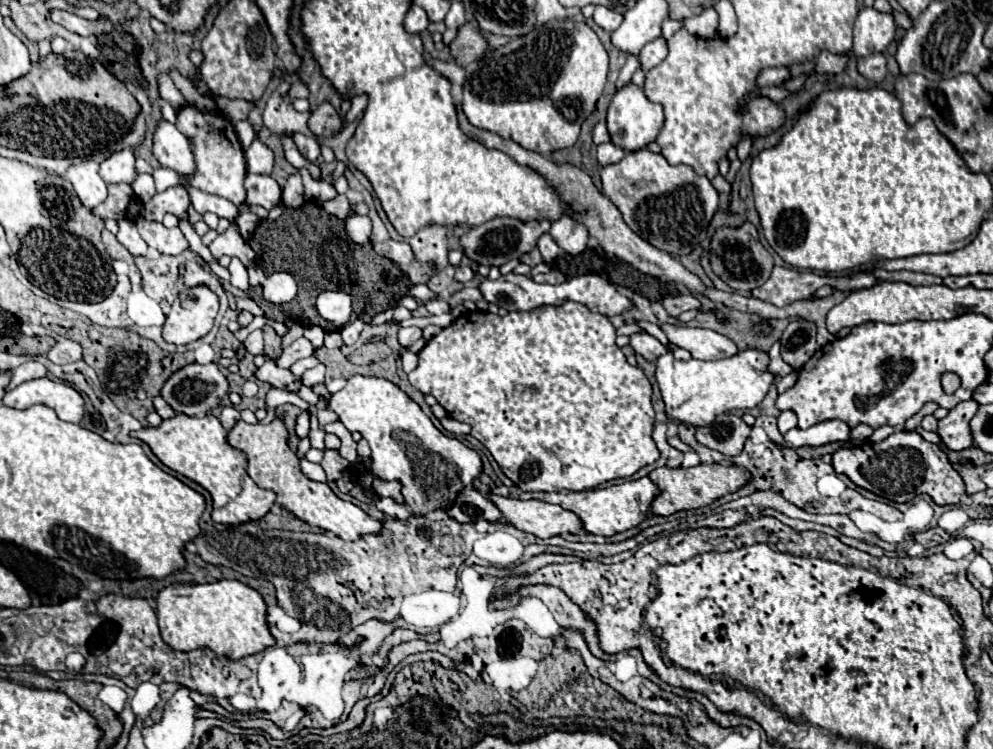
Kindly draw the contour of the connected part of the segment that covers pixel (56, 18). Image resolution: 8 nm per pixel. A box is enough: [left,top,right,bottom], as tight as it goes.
[50,9,108,35]

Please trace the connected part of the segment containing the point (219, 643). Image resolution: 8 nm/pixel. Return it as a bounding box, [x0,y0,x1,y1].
[156,581,274,659]

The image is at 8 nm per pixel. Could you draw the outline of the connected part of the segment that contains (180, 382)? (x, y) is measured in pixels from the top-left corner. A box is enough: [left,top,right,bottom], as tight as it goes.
[160,363,228,417]

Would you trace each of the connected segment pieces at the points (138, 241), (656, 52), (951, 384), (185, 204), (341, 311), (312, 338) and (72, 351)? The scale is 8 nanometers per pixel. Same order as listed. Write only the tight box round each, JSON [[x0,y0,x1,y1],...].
[[118,219,148,255],[638,37,668,69],[941,372,960,394],[145,186,190,222],[316,291,352,329],[304,325,324,349],[46,339,82,363]]

